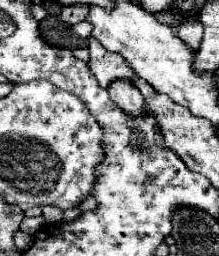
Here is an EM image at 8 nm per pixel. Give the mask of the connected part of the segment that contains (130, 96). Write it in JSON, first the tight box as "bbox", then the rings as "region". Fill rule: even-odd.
{"bbox":[108,79,144,115],"region":[[[114,79],[108,85],[110,99],[130,115],[140,115],[144,111],[144,97],[140,89],[130,79]]]}

